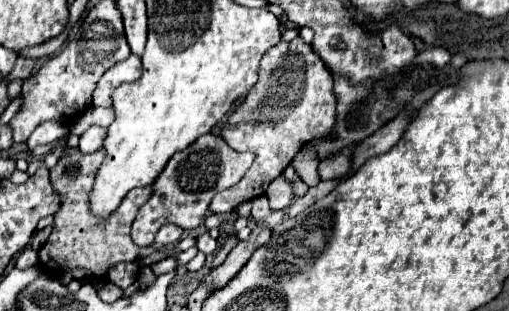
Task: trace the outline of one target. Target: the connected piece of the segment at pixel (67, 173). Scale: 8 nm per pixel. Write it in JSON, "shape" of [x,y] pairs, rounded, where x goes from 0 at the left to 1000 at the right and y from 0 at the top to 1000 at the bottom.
{"shape":[[[196,479],[189,492],[177,492],[177,498],[165,498],[157,486],[145,486],[145,492],[130,492],[118,505],[118,518],[110,524],[110,537],[98,543],[98,582],[102,582],[102,601],[106,614],[118,627],[122,653],[118,653],[118,672],[110,678],[106,691],[106,743],[102,756],[94,762],[94,775],[83,788],[75,826],[79,826],[79,852],[90,859],[94,871],[118,871],[134,865],[165,865],[173,871],[185,897],[200,897],[208,891],[208,871],[236,846],[236,839],[267,839],[275,820],[287,820],[287,814],[303,814],[303,807],[318,807],[326,788],[338,788],[346,781],[354,762],[358,762],[358,736],[338,723],[338,717],[326,717],[310,749],[306,749],[306,775],[291,794],[267,794],[259,775],[255,775],[255,730],[259,730],[259,711],[267,704],[267,685],[271,672],[299,633],[299,595],[287,595],[287,601],[271,601],[263,614],[255,614],[240,653],[232,659],[232,672],[212,698],[212,704],[200,704],[193,691],[185,691],[177,678],[177,614],[181,614],[181,595],[185,595],[185,569],[200,531],[208,505],[208,486]]]}

